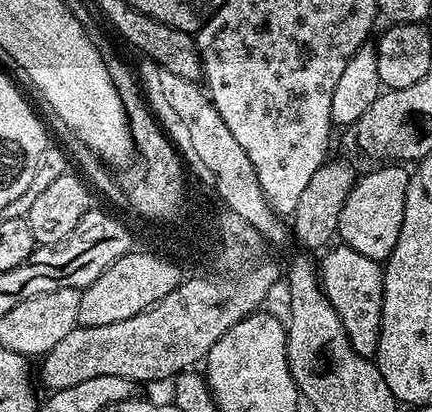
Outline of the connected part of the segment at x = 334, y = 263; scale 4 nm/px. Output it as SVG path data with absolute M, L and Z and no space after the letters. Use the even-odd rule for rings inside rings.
M345 246L331 247L320 262L320 281L328 302L335 308L347 331L347 338L356 354L367 358L378 355L378 343L382 330L382 281L383 265L372 258L364 258L364 254L356 254L356 250Z

